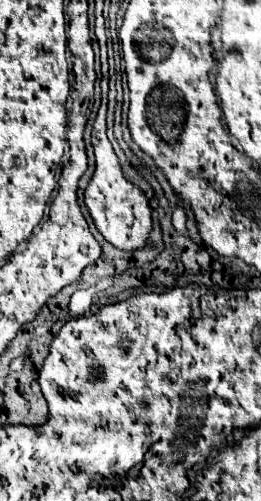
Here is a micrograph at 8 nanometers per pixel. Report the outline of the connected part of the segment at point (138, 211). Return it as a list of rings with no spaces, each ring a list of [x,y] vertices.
[[[101,104],[95,124],[93,124],[93,132],[91,132],[91,144],[95,150],[95,158],[97,158],[97,166],[95,166],[95,174],[89,180],[89,186],[85,188],[85,206],[97,226],[97,230],[101,232],[101,236],[113,244],[119,250],[137,250],[145,244],[149,232],[151,232],[151,208],[149,208],[149,200],[143,196],[143,192],[133,186],[129,180],[125,180],[117,156],[107,140],[107,124],[105,124],[105,114],[107,108],[105,104]]]

